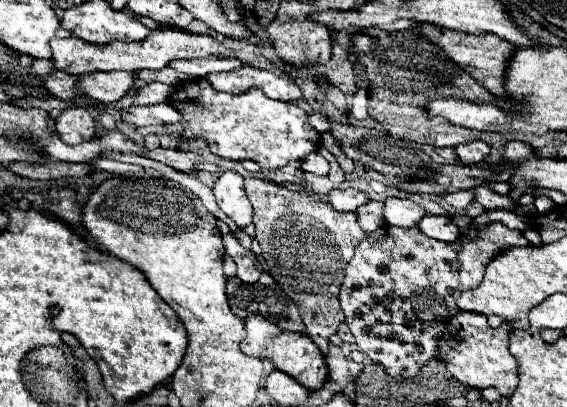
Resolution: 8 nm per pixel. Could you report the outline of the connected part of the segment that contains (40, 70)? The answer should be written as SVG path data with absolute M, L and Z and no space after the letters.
M33 59L31 66L27 68L31 74L38 76L46 76L52 72L53 60L51 59Z

